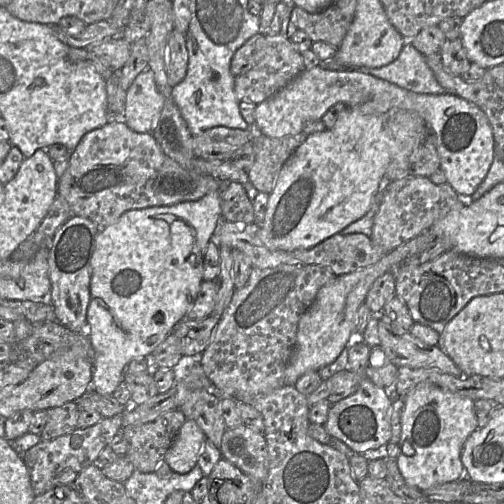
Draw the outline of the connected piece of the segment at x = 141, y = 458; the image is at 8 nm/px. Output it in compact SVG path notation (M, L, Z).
M177 409L164 412L151 422L122 428L129 443L125 456L135 470L155 472L185 421L185 415Z

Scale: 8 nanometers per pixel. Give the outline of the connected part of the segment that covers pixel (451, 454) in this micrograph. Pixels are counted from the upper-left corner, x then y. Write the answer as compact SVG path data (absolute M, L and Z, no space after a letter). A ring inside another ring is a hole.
M429 382L420 383L405 397L401 424L401 439L398 444L400 452L396 462L409 486L424 491L465 477L466 468L462 463L462 450L466 440L479 428L473 399L452 393Z

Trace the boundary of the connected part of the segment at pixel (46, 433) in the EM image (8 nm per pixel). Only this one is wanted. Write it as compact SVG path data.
M76 401L47 410L47 422L40 433L42 441L68 434L77 428L78 408Z

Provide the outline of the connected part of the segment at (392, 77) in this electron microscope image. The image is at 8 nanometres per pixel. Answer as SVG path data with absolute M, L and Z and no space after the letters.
M406 42L397 59L383 67L361 67L354 70L386 80L415 93L434 95L447 93L425 61L425 56L411 42Z

